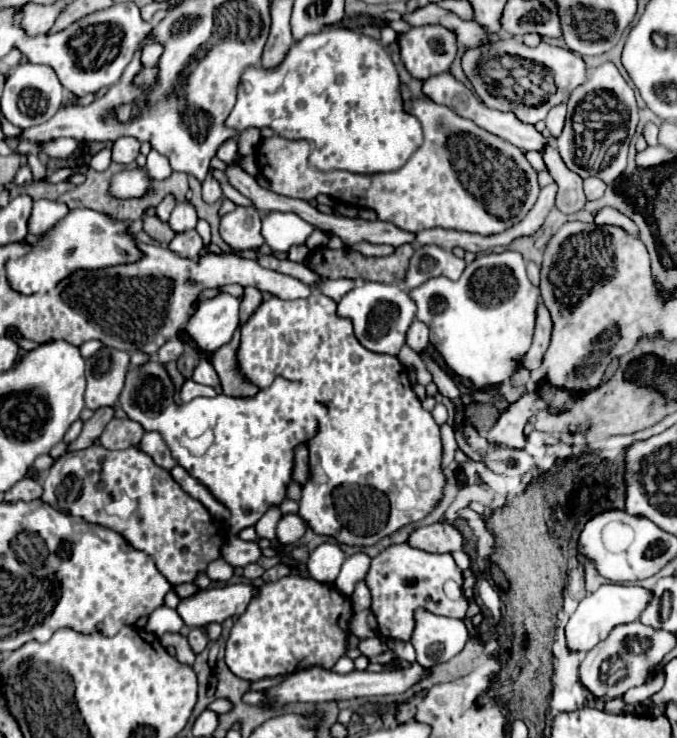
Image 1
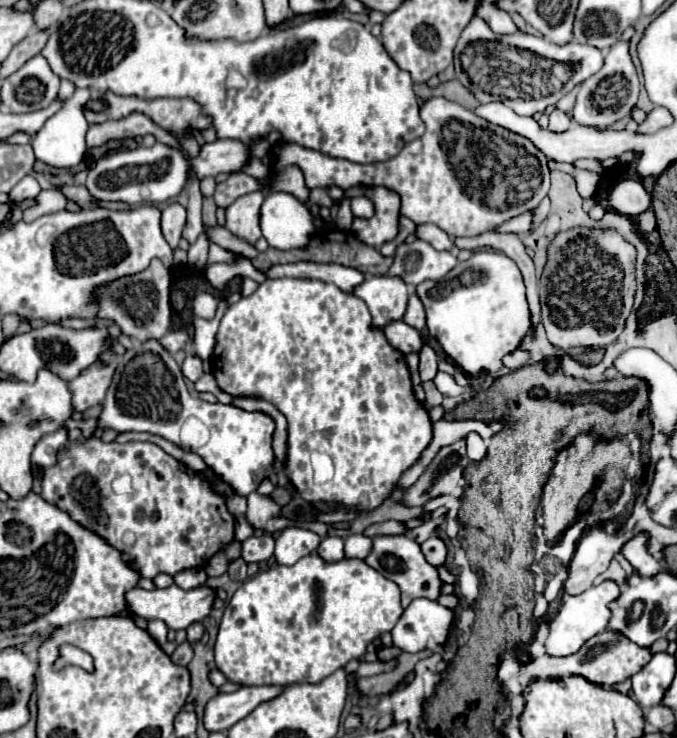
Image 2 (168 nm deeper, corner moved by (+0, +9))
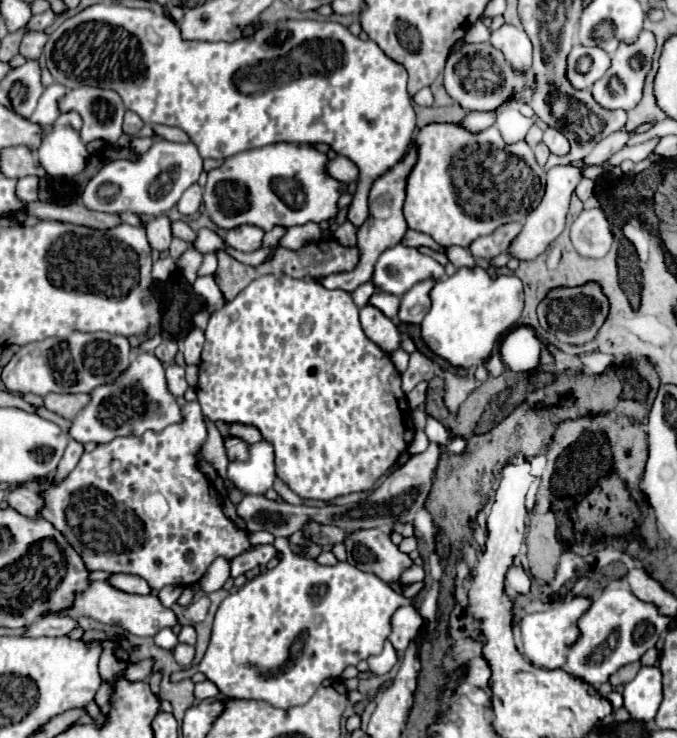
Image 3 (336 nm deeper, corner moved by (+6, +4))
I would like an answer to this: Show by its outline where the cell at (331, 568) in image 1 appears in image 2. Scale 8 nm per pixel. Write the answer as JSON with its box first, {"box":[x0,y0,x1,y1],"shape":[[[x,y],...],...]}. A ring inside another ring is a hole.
{"box":[316,535,344,563],"shape":[[[338,535],[324,537],[322,543],[318,545],[316,553],[326,561],[326,563],[338,563],[344,559],[344,539]]]}

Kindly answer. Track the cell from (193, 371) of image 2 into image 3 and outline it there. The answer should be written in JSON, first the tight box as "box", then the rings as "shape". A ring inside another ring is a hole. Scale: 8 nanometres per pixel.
{"box":[166,364,188,396],"shape":[[[176,364],[166,366],[166,384],[168,384],[168,390],[172,396],[182,396],[188,388],[186,378],[184,378],[184,368],[180,368]]]}

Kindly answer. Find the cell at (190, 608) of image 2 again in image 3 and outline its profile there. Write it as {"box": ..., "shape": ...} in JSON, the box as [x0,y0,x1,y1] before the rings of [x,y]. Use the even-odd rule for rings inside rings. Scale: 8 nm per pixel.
{"box":[54,582,180,636],"shape":[[[90,582],[84,592],[74,594],[74,602],[70,608],[64,608],[64,610],[54,612],[54,614],[56,616],[70,616],[70,618],[86,616],[86,618],[94,618],[94,620],[104,622],[104,624],[118,624],[136,636],[156,636],[158,630],[162,630],[162,628],[172,628],[174,632],[180,630],[176,614],[170,608],[164,608],[156,596],[152,596],[152,594],[148,594],[148,596],[126,594],[126,592],[120,592],[112,586],[108,586],[106,582]]]}

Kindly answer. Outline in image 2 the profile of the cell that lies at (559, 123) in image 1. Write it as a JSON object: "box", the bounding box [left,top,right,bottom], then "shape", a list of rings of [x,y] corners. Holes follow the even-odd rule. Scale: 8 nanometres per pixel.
{"box":[548,109,572,133],"shape":[[[554,109],[548,117],[550,117],[550,125],[548,125],[548,129],[550,129],[550,131],[560,133],[560,131],[566,131],[566,129],[572,125],[570,117],[568,117],[562,109]]]}

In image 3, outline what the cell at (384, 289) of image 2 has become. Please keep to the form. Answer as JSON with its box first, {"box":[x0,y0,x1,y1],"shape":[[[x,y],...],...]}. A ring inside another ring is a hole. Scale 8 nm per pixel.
{"box":[370,292,400,318],"shape":[[[376,292],[372,294],[370,302],[380,308],[388,318],[394,318],[398,314],[398,306],[400,306],[400,298],[396,298],[394,294],[384,294],[384,292]]]}

